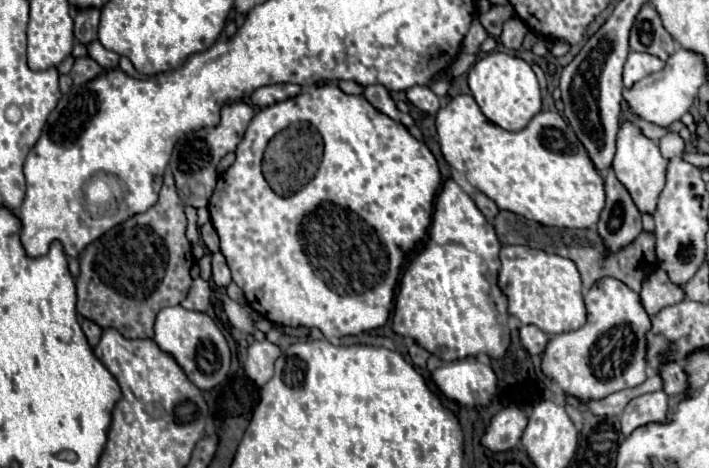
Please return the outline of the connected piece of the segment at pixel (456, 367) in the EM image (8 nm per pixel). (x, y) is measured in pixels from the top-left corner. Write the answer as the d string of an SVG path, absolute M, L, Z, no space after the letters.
M478 359L444 363L432 373L436 387L462 407L484 407L492 401L498 381L490 365Z

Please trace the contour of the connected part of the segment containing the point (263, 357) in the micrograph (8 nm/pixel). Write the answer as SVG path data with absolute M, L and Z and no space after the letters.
M254 341L248 347L246 373L248 377L262 387L274 373L274 361L280 357L280 347L270 341Z

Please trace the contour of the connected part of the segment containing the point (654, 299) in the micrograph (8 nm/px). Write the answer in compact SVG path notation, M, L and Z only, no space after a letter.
M662 269L652 271L642 283L640 303L644 305L644 311L650 317L668 305L680 303L682 299L684 299L684 291L674 283L668 283L668 275L664 275Z

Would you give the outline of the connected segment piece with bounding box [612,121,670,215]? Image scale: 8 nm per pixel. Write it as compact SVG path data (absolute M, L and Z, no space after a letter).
M624 123L618 131L618 141L616 141L616 157L614 157L614 171L618 181L628 189L634 205L638 207L638 211L644 215L654 215L656 205L658 205L658 197L666 185L666 169L668 169L668 159L660 153L658 145L654 141L650 141L648 137L644 137L640 133L640 129L636 129L632 123Z

